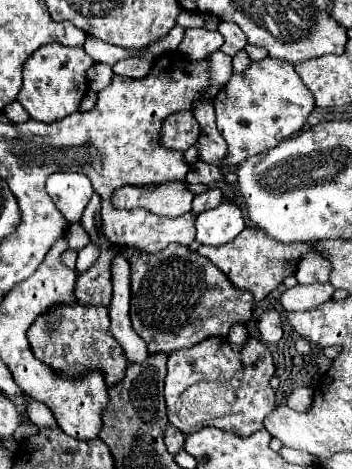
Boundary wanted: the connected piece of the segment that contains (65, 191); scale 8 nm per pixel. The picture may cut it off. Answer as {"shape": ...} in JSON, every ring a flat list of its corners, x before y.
{"shape":[[53,173,47,177,47,193,69,223,79,223,93,185,83,173]]}

